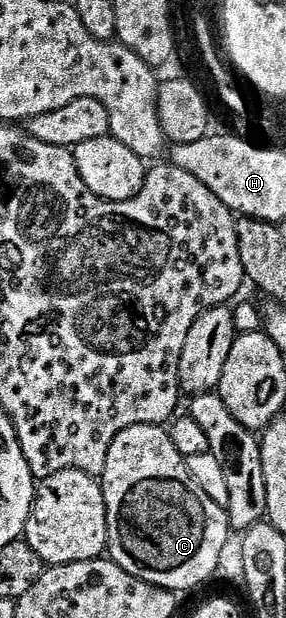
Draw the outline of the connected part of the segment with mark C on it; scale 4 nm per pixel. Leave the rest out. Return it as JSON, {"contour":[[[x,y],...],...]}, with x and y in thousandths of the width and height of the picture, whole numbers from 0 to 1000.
{"contour":[[[455,689],[427,696],[374,727],[367,757],[353,769],[353,785],[367,803],[367,822],[374,824],[371,895],[392,909],[406,909],[413,916],[437,919],[437,926],[451,926],[521,945],[615,958],[668,955],[678,948],[696,948],[706,942],[724,942],[748,932],[752,921],[762,919],[766,908],[780,903],[780,888],[794,883],[794,864],[801,866],[794,827],[783,820],[745,816],[745,809],[731,809],[731,803],[717,803],[717,796],[703,796],[703,790],[689,790],[675,770],[661,770],[647,743],[619,731],[619,725],[605,725],[594,701],[570,689]]]}

